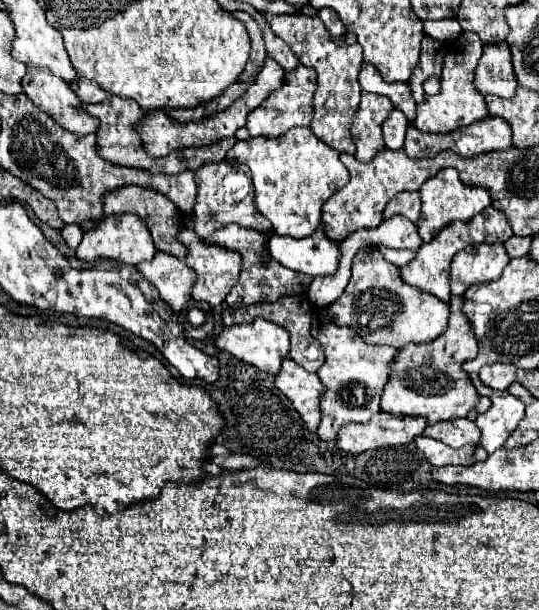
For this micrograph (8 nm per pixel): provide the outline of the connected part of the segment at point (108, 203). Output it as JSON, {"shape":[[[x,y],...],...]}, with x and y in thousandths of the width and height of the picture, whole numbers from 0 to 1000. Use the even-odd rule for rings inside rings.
{"shape":[[[234,305],[226,311],[212,311],[193,321],[193,354],[197,351],[234,351],[234,348],[249,348],[271,361],[293,410],[312,413],[312,416],[327,420],[330,426],[345,426],[349,407],[330,393],[334,344],[330,344],[330,338],[319,334],[319,328],[312,321],[304,321],[301,315],[289,315],[282,308],[263,308],[263,305]]]}

